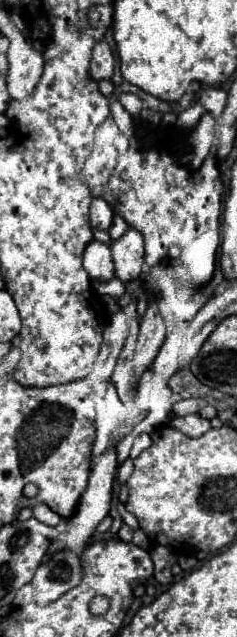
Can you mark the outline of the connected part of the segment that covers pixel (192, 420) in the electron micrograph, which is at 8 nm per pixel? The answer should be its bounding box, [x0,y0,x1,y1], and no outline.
[173,415,211,437]

